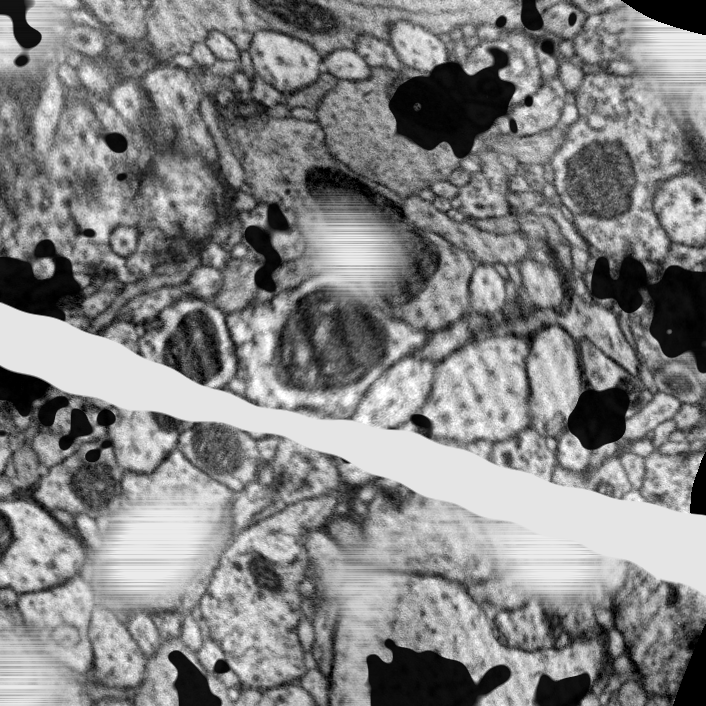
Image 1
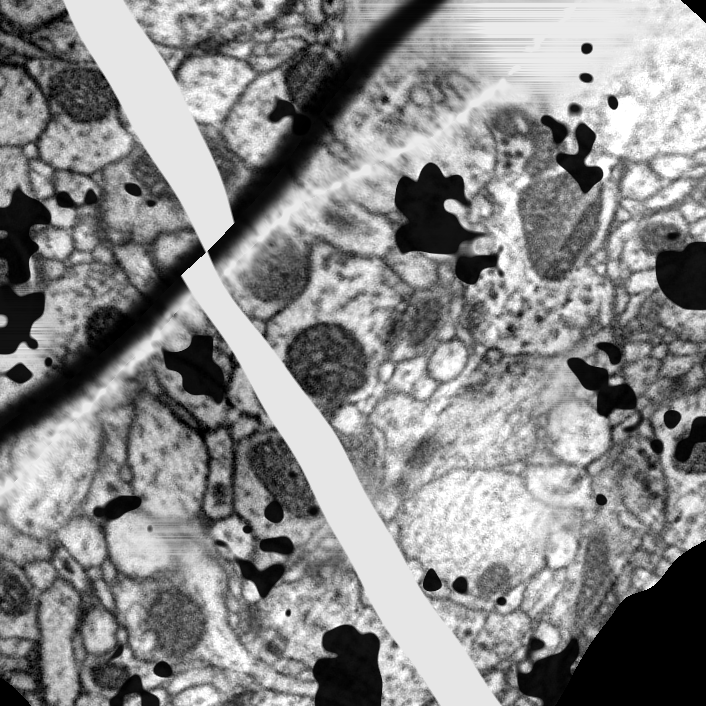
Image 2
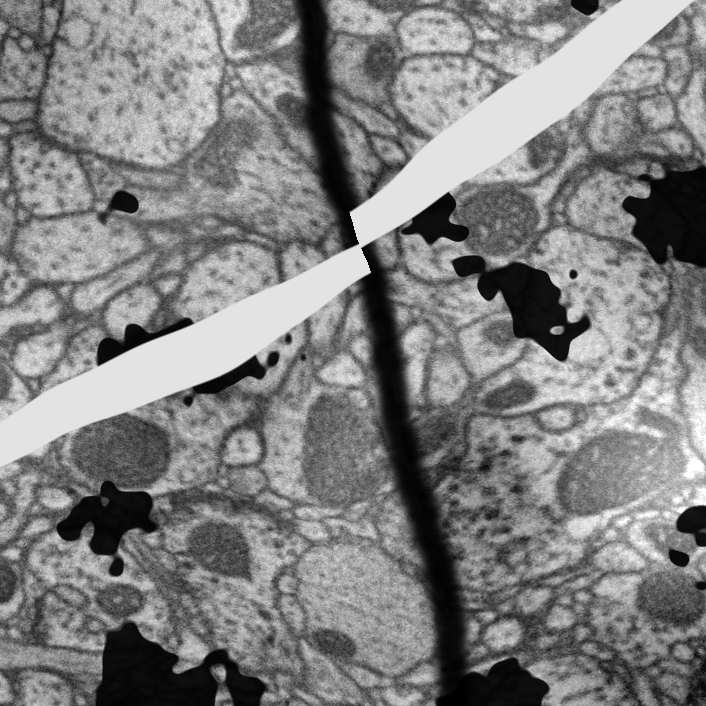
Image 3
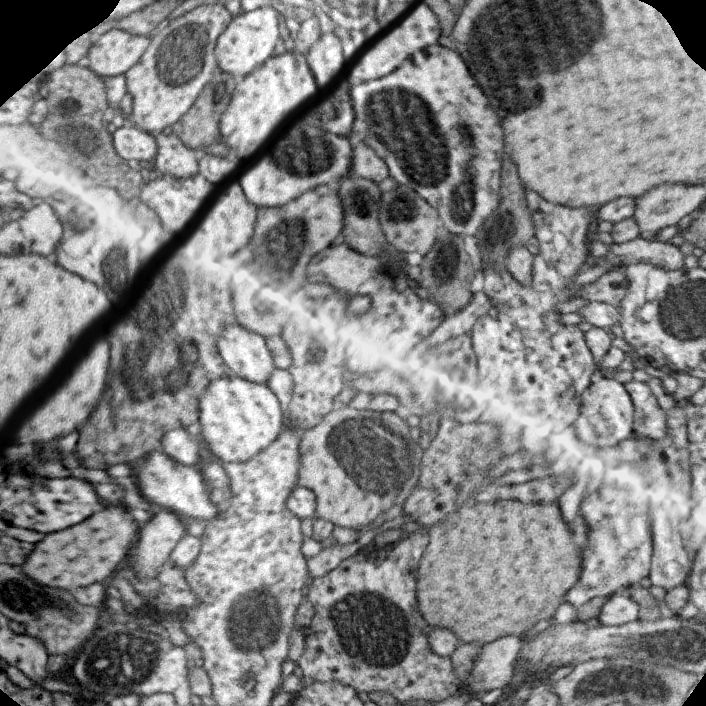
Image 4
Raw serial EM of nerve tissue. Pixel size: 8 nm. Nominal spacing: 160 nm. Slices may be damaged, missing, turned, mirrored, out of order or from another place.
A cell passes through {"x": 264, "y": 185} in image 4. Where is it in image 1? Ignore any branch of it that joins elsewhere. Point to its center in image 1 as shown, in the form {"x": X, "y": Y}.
{"x": 185, "y": 352}

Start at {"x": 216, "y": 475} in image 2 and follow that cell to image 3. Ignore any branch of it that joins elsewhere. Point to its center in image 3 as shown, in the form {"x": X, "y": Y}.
{"x": 343, "y": 369}

